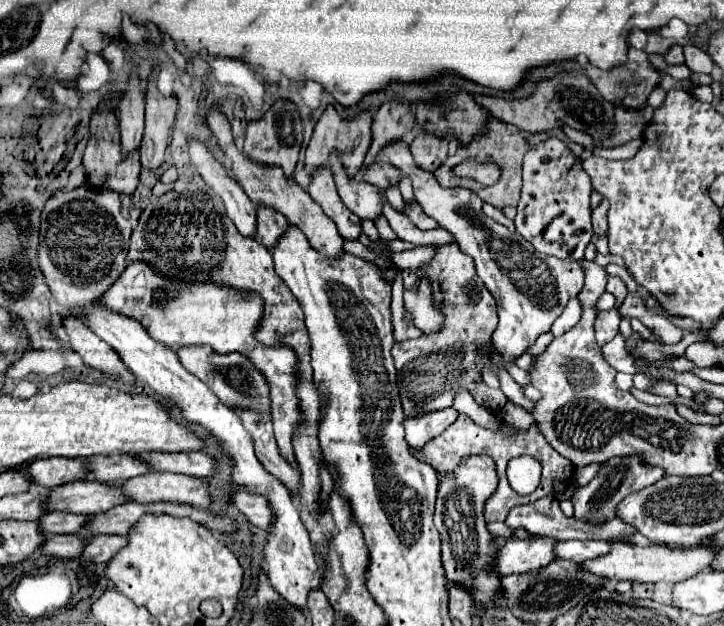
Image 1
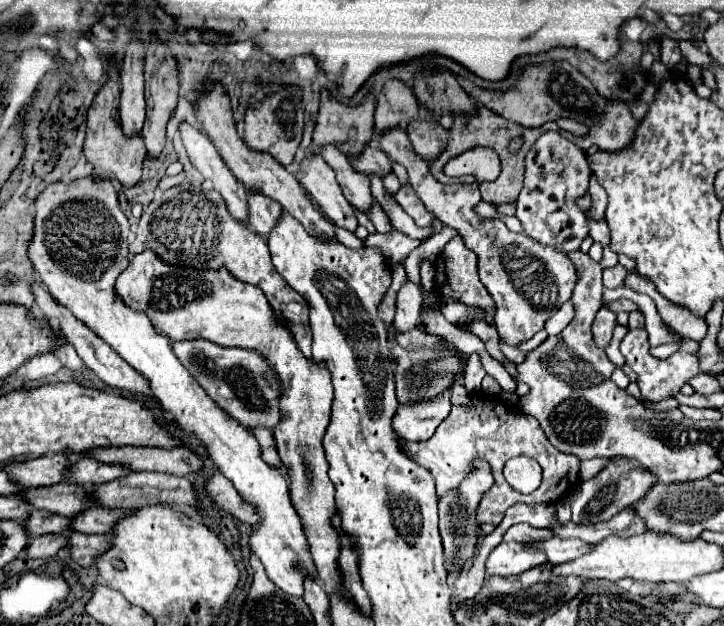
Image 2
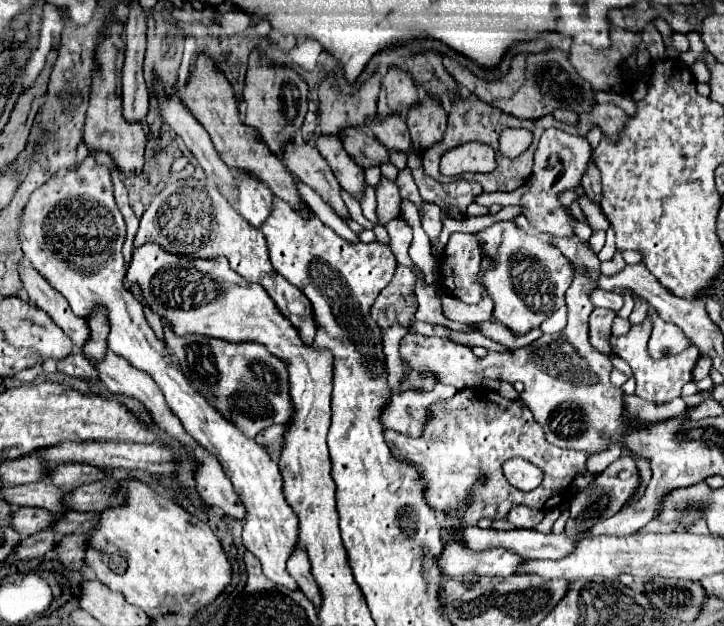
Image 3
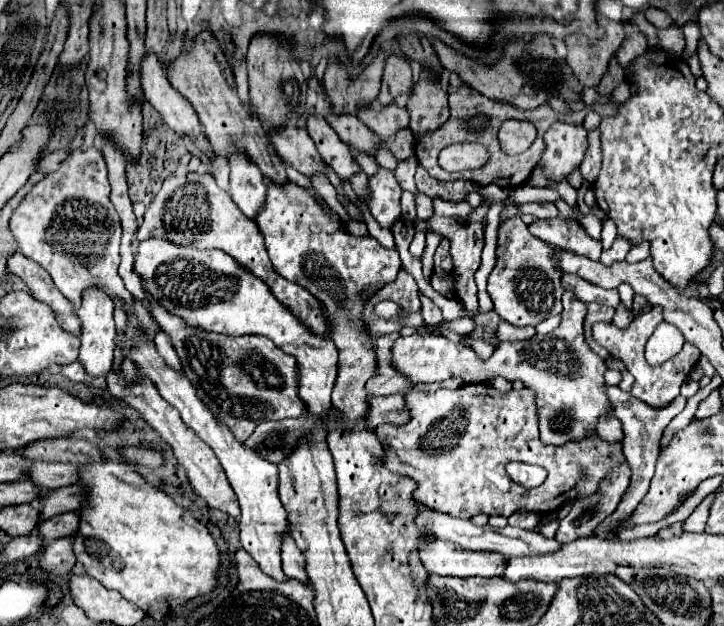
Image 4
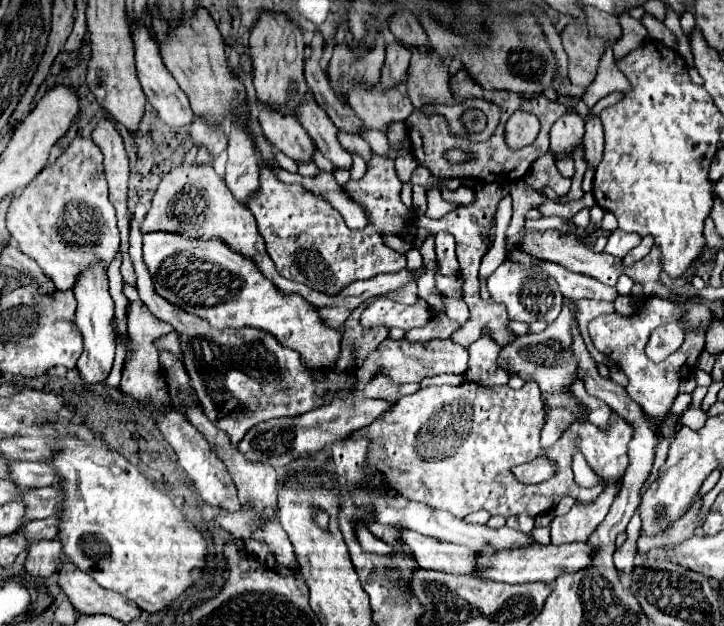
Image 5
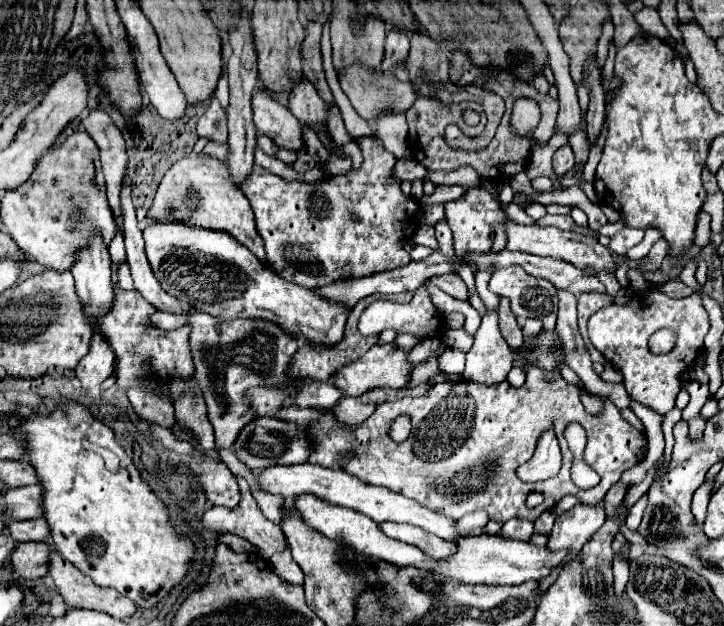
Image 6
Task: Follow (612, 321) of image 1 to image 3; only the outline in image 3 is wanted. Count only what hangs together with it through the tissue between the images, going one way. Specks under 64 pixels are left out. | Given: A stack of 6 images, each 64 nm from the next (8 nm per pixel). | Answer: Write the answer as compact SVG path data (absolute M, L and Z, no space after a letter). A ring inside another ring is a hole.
M594 308L590 314L590 344L602 354L610 354L608 334L614 316L616 314L612 310L604 310L604 308Z

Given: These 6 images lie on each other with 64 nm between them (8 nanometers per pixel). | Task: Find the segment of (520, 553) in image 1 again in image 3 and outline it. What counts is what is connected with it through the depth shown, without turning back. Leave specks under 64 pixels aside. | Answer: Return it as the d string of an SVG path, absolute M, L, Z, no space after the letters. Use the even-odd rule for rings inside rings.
M444 542L442 552L436 558L436 564L440 572L448 578L458 578L462 580L466 574L478 574L478 576L510 576L512 570L516 568L516 562L522 562L516 558L516 554L506 552L506 550L484 550L484 552L474 552L460 542Z

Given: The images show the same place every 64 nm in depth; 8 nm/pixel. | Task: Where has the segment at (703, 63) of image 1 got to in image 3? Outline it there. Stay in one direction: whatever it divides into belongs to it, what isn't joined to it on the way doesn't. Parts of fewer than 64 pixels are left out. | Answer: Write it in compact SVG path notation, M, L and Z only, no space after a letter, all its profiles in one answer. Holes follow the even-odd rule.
M672 32L672 34L670 34L670 44L672 44L672 48L674 48L678 54L688 50L688 38L686 38L686 34Z

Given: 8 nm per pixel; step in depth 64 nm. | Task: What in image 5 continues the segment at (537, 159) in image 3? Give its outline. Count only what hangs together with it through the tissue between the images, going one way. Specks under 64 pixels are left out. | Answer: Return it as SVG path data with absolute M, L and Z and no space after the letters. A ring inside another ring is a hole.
M566 108L566 114L560 116L552 130L550 130L550 150L556 156L564 156L572 152L572 146L576 146L584 136L584 118L572 108Z

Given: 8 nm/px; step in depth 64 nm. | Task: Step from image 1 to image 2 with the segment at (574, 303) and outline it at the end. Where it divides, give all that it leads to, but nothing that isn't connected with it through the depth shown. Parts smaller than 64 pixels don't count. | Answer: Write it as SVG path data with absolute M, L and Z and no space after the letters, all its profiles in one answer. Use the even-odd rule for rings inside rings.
M566 302L550 320L546 320L544 330L548 334L560 334L570 324L572 316L574 316L574 306L572 306L572 302Z

